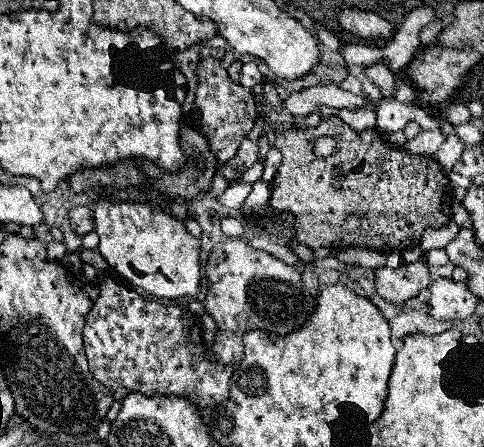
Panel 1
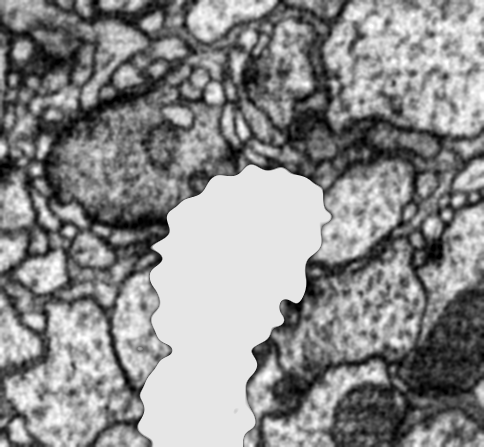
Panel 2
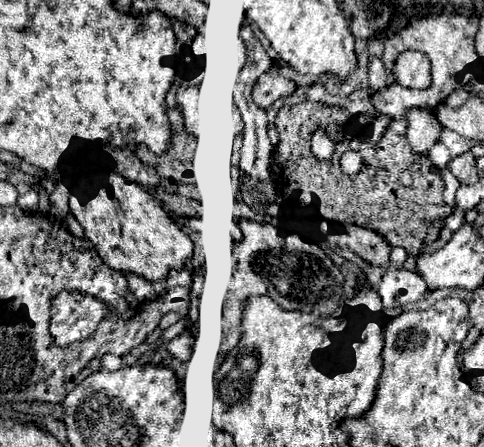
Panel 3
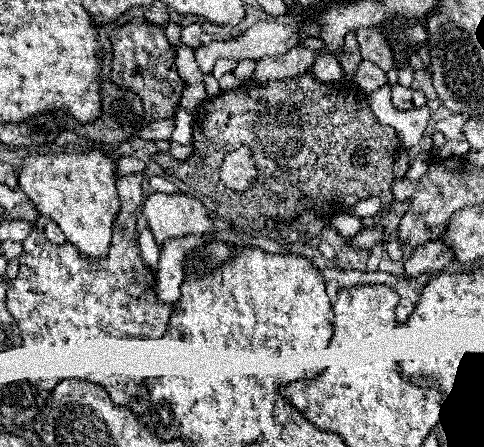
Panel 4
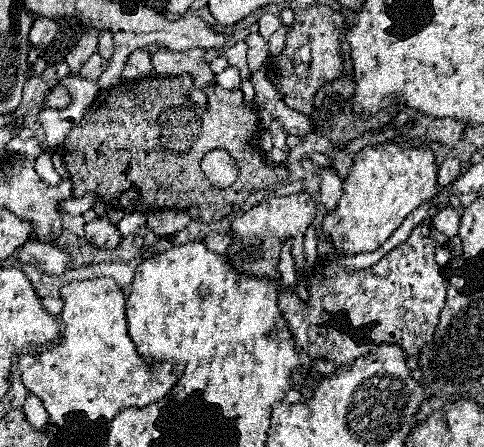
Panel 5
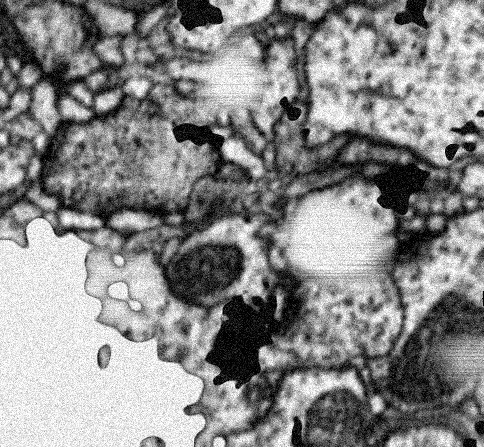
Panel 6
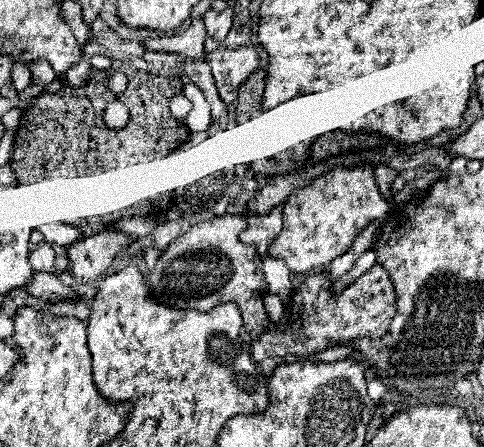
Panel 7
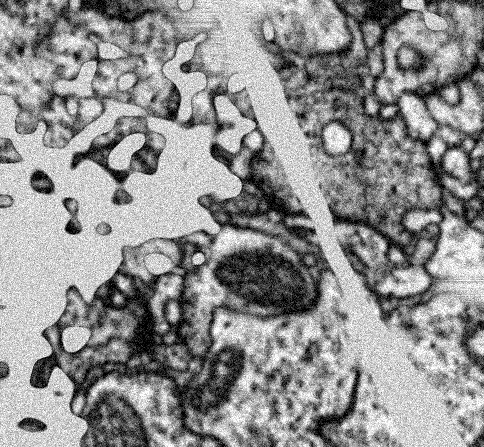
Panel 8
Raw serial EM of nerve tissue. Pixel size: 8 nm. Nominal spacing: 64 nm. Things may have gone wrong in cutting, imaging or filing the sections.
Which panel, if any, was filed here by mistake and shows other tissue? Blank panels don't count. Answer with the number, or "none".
none

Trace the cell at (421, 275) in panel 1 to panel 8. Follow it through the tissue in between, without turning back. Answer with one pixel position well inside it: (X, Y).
(371, 249)

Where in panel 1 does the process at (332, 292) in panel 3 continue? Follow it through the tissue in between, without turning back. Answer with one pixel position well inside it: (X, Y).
(249, 290)

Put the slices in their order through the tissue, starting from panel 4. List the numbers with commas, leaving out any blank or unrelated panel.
4, 5, 2, 1, 6, 7, 8, 3

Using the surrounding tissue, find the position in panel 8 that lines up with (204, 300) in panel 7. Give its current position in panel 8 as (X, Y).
(246, 304)

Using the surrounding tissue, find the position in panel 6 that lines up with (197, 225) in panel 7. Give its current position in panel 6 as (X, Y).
(209, 222)

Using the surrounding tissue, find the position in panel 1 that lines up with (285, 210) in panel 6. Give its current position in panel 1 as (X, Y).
(205, 239)

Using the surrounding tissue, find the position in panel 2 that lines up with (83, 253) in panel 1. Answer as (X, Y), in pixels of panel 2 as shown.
(419, 218)

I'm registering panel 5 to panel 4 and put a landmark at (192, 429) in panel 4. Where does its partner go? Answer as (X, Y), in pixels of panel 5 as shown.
(271, 391)

